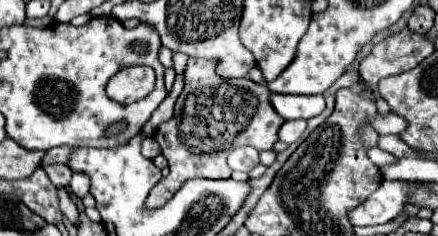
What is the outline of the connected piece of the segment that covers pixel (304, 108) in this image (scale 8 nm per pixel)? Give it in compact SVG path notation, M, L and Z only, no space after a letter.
M272 94L270 102L284 120L310 120L324 110L324 96L284 96Z

